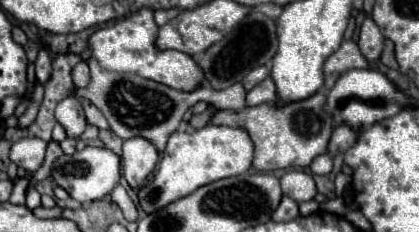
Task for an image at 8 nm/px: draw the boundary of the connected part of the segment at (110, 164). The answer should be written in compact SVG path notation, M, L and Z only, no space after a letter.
M87 146L85 150L75 152L73 156L63 154L53 164L51 180L55 186L67 190L67 194L77 202L101 200L103 196L111 194L113 186L119 182L119 156L109 148L93 148L93 146Z

